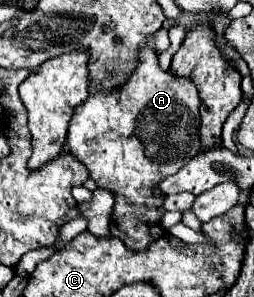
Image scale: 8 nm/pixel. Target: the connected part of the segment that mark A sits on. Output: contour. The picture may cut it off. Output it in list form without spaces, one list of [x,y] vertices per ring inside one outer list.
[[[143,47],[139,51],[139,59],[141,61],[135,73],[125,87],[117,89],[117,93],[89,95],[89,99],[75,109],[67,133],[67,147],[71,155],[87,167],[89,179],[93,179],[97,187],[115,195],[109,231],[111,235],[119,237],[131,251],[145,251],[145,247],[149,247],[165,233],[161,229],[165,195],[159,191],[159,183],[165,177],[177,173],[201,149],[199,95],[195,85],[185,77],[171,77],[167,71],[163,71],[157,63],[157,53],[151,47]]]

